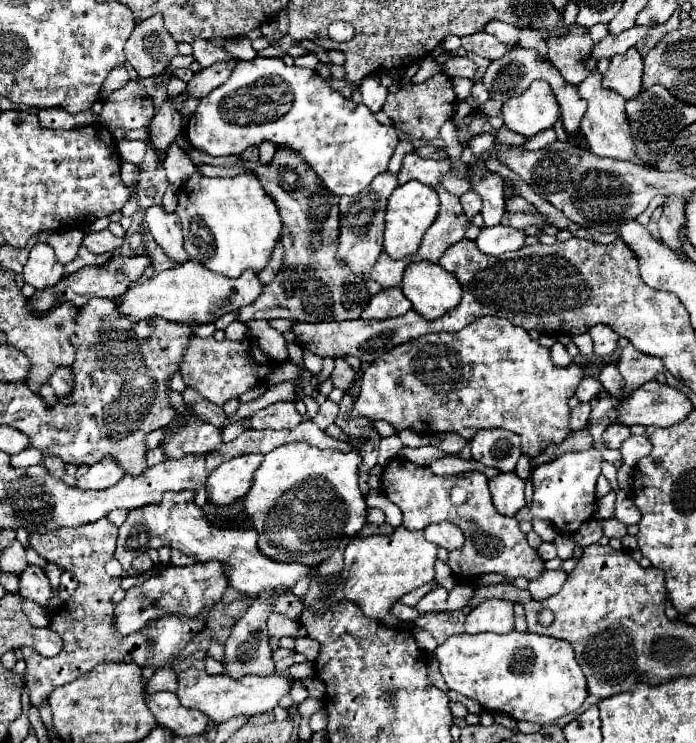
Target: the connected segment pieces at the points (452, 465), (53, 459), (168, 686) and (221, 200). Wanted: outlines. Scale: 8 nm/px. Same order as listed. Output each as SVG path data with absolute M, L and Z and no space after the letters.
M448 455L448 457L442 457L442 459L438 459L438 461L432 463L432 473L434 475L460 475L460 473L468 473L468 471L480 471L488 479L498 473L498 471L490 469L490 467L482 467L474 459L466 461L466 459L460 459L456 455Z
M44 455L44 467L50 471L52 477L60 479L64 475L64 463L56 455Z
M162 667L154 673L154 677L148 681L146 689L150 693L158 693L158 691L174 691L176 689L176 673L172 667Z
M196 173L178 193L176 213L184 231L184 247L188 255L220 275L236 279L244 269L260 273L282 237L282 217L270 195L262 189L254 175L232 179L210 179Z

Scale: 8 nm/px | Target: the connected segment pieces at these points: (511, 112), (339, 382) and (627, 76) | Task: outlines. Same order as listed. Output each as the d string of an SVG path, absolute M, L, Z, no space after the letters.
M534 81L522 95L512 97L502 107L504 125L524 137L552 129L560 119L560 107L546 81Z
M336 359L336 367L332 371L332 383L334 383L334 387L346 391L346 389L352 387L354 379L356 379L354 369L344 359Z
M630 47L630 51L616 55L610 61L610 67L602 79L602 87L620 93L626 101L636 99L640 95L640 91L642 91L642 57L636 51L636 47Z

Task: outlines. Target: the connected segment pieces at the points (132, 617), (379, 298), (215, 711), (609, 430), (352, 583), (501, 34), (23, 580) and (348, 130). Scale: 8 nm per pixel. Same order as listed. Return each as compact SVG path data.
M218 561L196 563L190 567L170 565L152 579L138 583L126 591L126 597L114 609L114 627L120 635L130 635L144 629L152 619L160 619L164 615L184 615L188 619L198 617L198 613L212 609L222 599L226 587L228 579Z
M390 287L380 291L370 299L366 309L362 311L362 319L390 319L390 317L400 317L406 311L410 311L412 305L410 301L402 295L398 287Z
M196 667L178 673L178 689L176 689L176 695L184 707L200 709L218 725L238 715L258 715L272 711L278 705L280 697L288 693L290 693L290 683L278 675L270 675L270 677L246 675L240 679L232 679L228 675L208 675L206 671L198 671Z
M608 425L602 433L602 441L608 449L620 449L620 445L630 437L630 429L624 427L624 425Z
M398 527L392 535L356 537L344 551L344 571L338 581L310 581L308 591L302 595L304 609L312 609L318 615L334 607L340 601L352 601L362 609L368 619L376 619L384 627L398 627L398 617L390 611L402 595L430 583L434 579L438 545L424 539L422 531L406 531Z
M490 21L490 23L484 25L484 31L490 33L490 35L496 35L500 41L504 41L512 47L518 47L520 29L514 27L514 25L508 25L508 23L502 23L502 21Z
M28 565L24 569L20 575L20 595L38 603L40 607L48 607L48 601L52 599L52 587L40 567Z
M256 57L252 61L238 61L230 79L206 95L186 127L186 137L192 147L214 157L240 155L246 147L260 145L264 141L276 147L300 153L312 171L324 181L324 185L338 197L360 193L370 181L384 173L388 161L398 145L398 133L394 125L380 125L374 113L364 103L354 103L346 99L340 91L332 89L314 69L308 67L288 67L282 59Z

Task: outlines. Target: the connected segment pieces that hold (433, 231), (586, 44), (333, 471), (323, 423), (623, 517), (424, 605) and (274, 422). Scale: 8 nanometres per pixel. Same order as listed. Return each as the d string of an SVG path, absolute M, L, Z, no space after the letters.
M436 187L436 193L440 197L440 215L434 221L434 225L426 231L422 239L422 247L418 249L418 255L414 255L414 261L430 261L438 263L442 253L464 239L464 233L468 229L468 219L462 211L460 199L452 193L448 193L444 187Z
M572 25L566 37L550 37L548 39L548 59L560 71L560 75L570 83L578 85L594 71L586 71L582 67L582 59L592 51L592 39L588 31L578 25Z
M306 443L282 445L270 455L264 455L258 471L254 473L254 483L244 497L244 513L258 531L258 549L268 559L280 563L302 563L316 565L326 561L346 537L358 535L366 523L366 503L358 489L358 463L360 455L352 453L330 453L328 449L316 449Z
M322 403L320 405L320 409L318 409L318 415L312 419L322 431L326 429L326 427L330 427L332 423L334 423L334 419L336 419L336 415L338 415L338 405L336 403Z
M618 491L616 495L616 519L620 519L626 525L638 523L642 517L642 513L638 511L638 507L634 507L634 499L626 493L626 491Z
M438 587L438 589L430 591L428 595L424 595L420 599L416 609L418 609L418 613L440 613L440 611L446 611L446 597L448 597L448 591L444 587Z
M294 401L272 403L250 415L248 429L292 429L302 421Z

